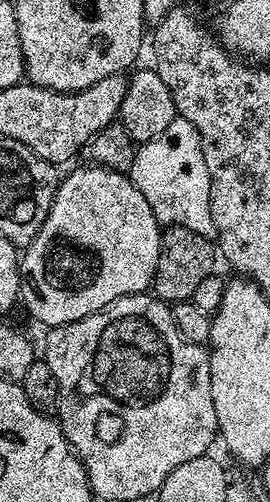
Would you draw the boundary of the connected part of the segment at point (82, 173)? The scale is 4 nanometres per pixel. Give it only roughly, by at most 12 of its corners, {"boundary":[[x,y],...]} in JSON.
{"boundary":[[82,167],[19,261],[43,327],[150,290],[161,226]]}

